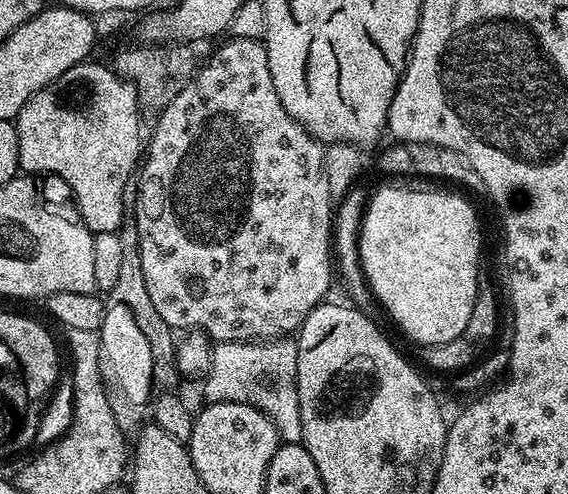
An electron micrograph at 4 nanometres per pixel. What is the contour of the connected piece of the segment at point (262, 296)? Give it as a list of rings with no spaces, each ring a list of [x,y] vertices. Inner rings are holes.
[[[234,36],[231,39],[211,56],[210,63],[203,70],[201,67],[191,77],[176,100],[172,100],[172,104],[168,104],[153,123],[154,135],[151,138],[149,135],[148,149],[136,178],[138,199],[134,202],[132,215],[132,221],[138,226],[139,254],[143,264],[141,285],[148,288],[156,312],[160,312],[170,327],[186,326],[182,328],[201,332],[215,343],[274,340],[279,336],[293,335],[315,306],[329,295],[326,293],[330,290],[330,268],[332,272],[332,195],[324,169],[323,143],[312,137],[297,120],[290,118],[284,104],[280,104],[276,84],[272,84],[265,45],[256,38]]]

